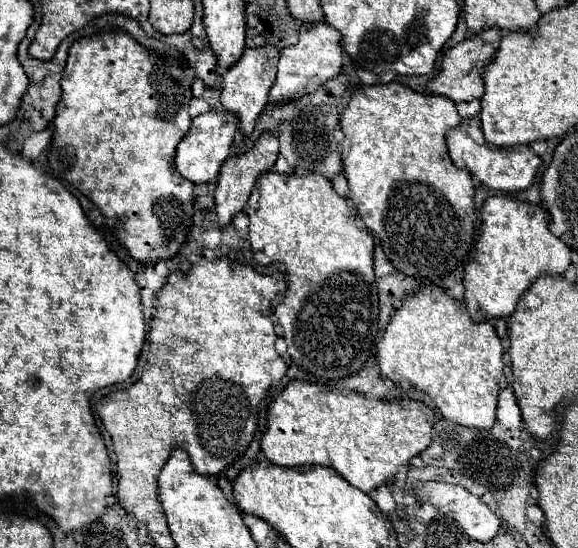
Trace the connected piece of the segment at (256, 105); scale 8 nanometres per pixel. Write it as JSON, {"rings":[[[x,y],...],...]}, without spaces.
{"rings":[[[273,45],[245,49],[243,57],[233,67],[229,67],[227,73],[223,75],[221,105],[225,107],[227,113],[237,117],[243,137],[249,137],[253,133],[255,121],[259,119],[259,115],[263,113],[263,109],[267,105],[267,95],[269,95],[269,89],[273,87],[275,75],[277,75],[277,59],[279,59],[279,49]]]}

